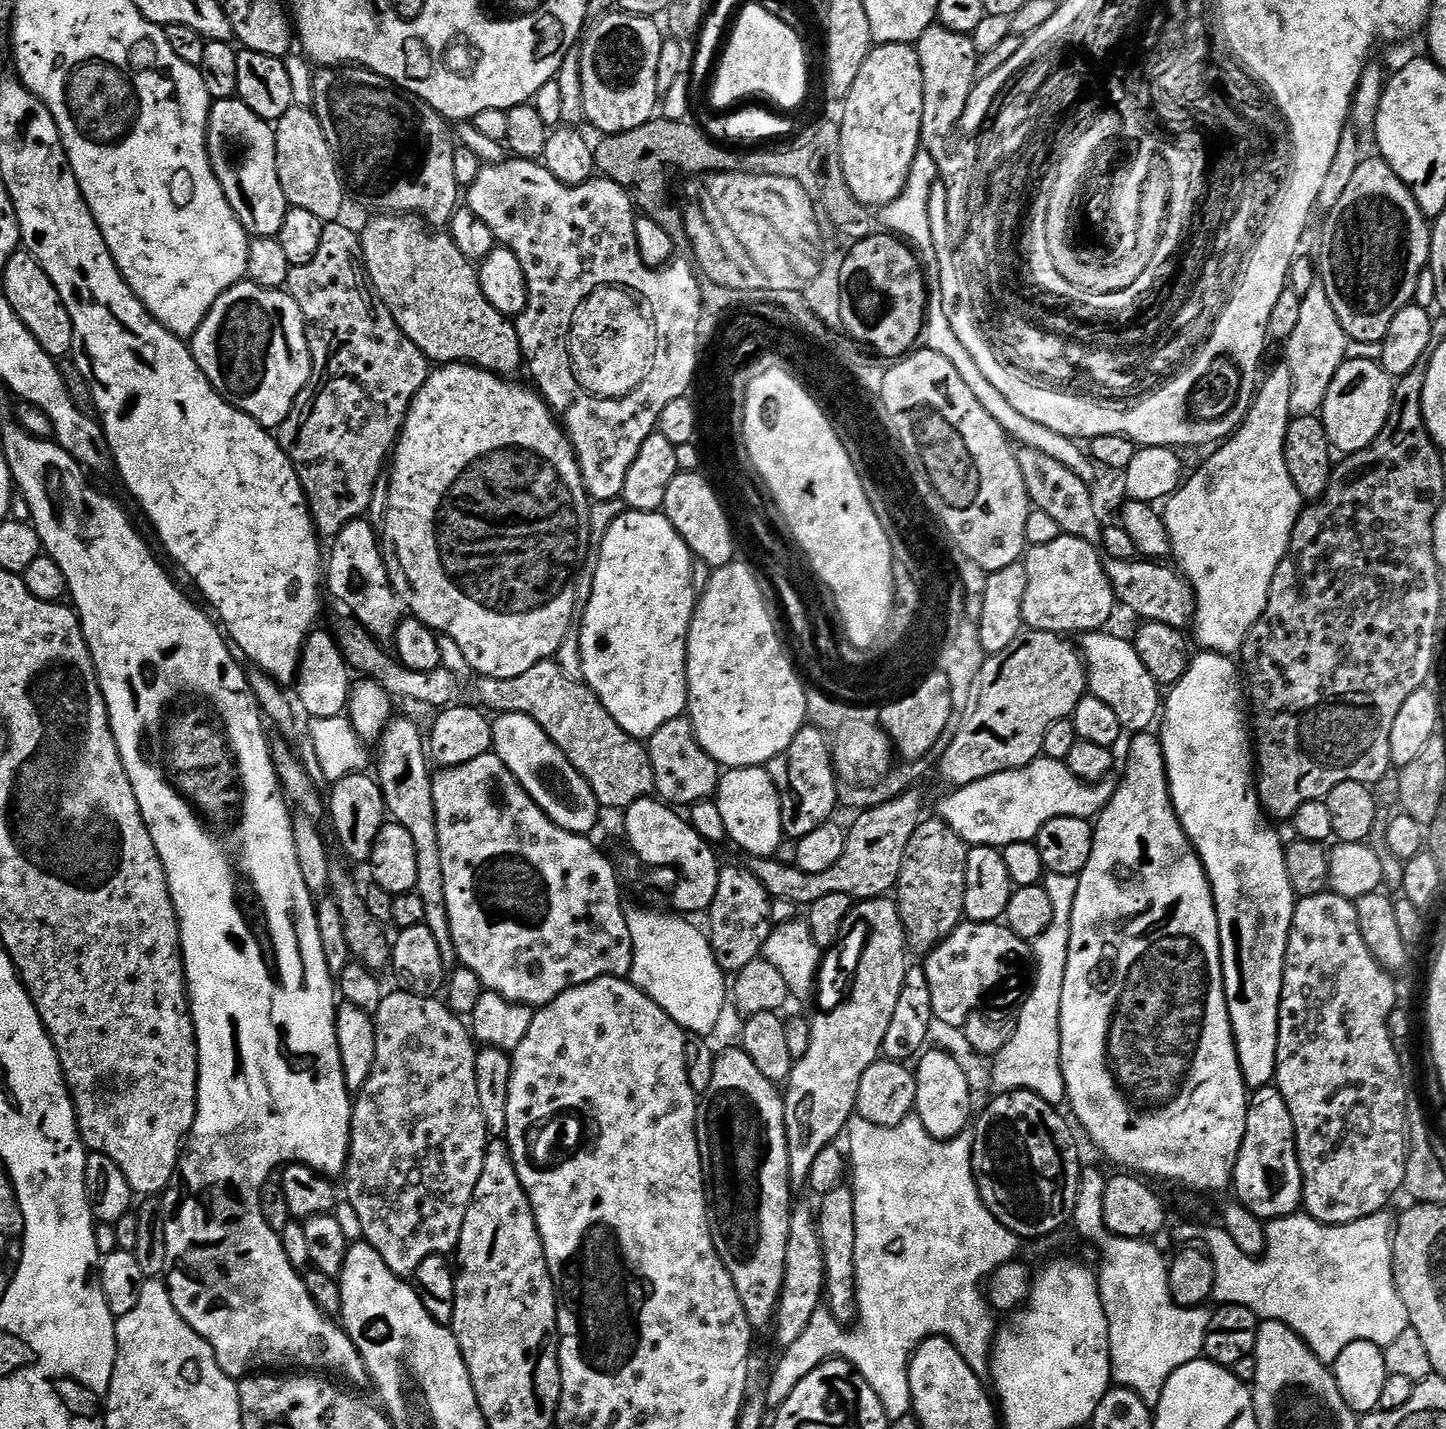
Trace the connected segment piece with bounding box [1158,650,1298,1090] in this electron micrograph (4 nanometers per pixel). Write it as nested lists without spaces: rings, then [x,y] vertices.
[[[1207,650],[1197,653],[1197,656],[1195,653],[1189,659],[1184,677],[1171,685],[1169,692],[1172,693],[1169,696],[1167,693],[1163,701],[1158,739],[1164,751],[1168,789],[1176,816],[1188,840],[1200,855],[1212,887],[1218,914],[1220,957],[1224,967],[1224,989],[1232,1023],[1232,1037],[1236,1040],[1244,1085],[1249,1090],[1255,1090],[1269,1087],[1276,1078],[1284,959],[1298,897],[1286,870],[1285,841],[1280,841],[1279,834],[1271,828],[1273,825],[1260,805],[1258,768],[1254,763],[1254,736],[1246,711],[1246,688],[1242,683],[1241,669],[1232,656]]]

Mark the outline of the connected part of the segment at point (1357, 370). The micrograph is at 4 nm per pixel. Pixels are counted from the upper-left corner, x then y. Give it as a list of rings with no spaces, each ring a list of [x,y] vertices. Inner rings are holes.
[[[1346,359],[1330,382],[1329,393],[1322,409],[1325,432],[1331,447],[1340,454],[1357,452],[1374,438],[1386,426],[1392,401],[1393,377],[1389,376],[1375,360]]]

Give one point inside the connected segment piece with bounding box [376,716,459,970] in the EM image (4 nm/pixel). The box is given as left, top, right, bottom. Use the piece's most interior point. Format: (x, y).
(403, 775)

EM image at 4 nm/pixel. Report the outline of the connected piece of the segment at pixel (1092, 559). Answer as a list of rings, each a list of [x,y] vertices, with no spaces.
[[[1060,535],[1046,546],[1031,546],[1022,563],[1026,570],[1026,598],[1022,598],[1022,618],[1033,632],[1083,634],[1099,632],[1118,608],[1110,578],[1097,545],[1082,538]]]

